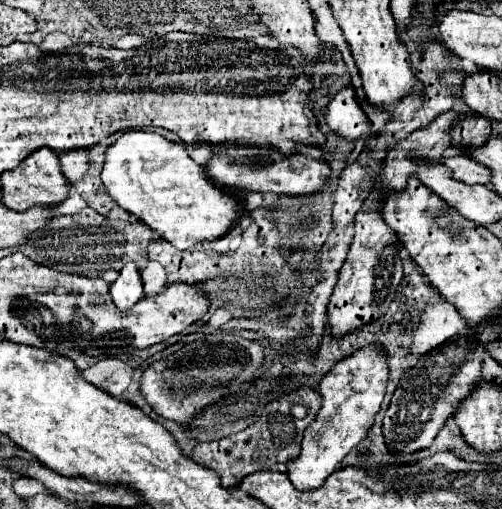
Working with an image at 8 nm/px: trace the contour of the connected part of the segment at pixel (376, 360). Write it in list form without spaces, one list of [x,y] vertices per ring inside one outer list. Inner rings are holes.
[[[367,345],[355,351],[351,357],[339,361],[335,369],[321,379],[319,383],[319,393],[323,399],[321,409],[303,435],[299,457],[287,463],[287,477],[299,491],[321,487],[325,479],[339,469],[343,457],[359,441],[367,437],[367,431],[375,415],[379,413],[381,401],[385,397],[387,375],[389,375],[389,367],[383,349],[375,345]]]

